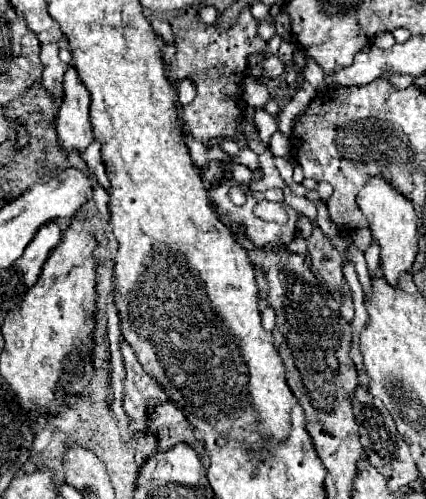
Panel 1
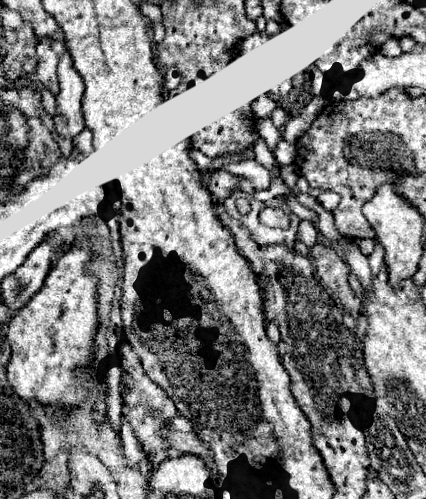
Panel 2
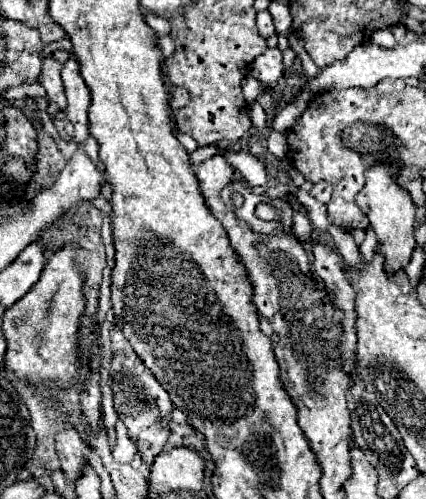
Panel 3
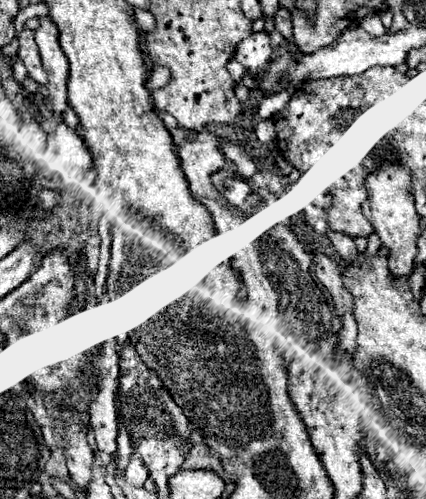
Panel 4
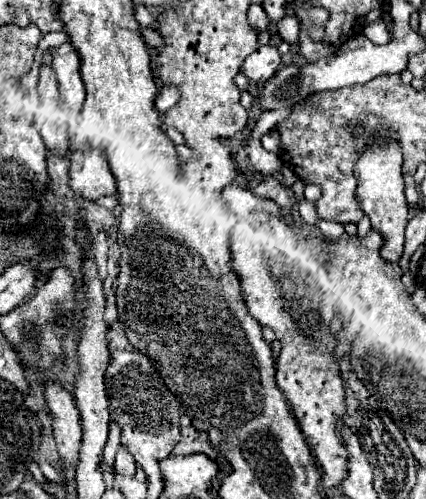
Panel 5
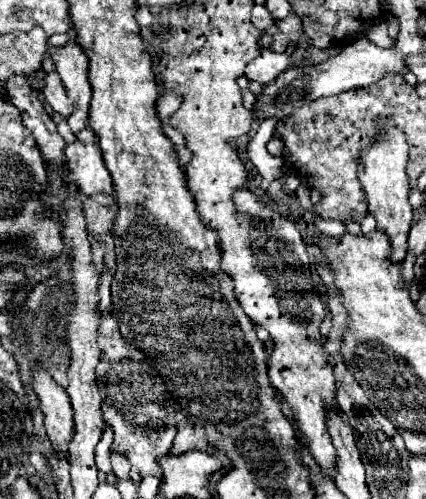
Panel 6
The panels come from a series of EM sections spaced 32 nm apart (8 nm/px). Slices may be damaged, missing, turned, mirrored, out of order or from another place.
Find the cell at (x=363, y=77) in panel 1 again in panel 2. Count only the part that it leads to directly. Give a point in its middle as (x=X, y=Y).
(x=377, y=75)

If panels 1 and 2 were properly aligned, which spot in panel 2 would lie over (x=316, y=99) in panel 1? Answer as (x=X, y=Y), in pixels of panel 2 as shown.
(x=324, y=111)

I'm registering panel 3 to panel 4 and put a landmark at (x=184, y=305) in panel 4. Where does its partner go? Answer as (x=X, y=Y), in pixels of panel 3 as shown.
(x=170, y=289)

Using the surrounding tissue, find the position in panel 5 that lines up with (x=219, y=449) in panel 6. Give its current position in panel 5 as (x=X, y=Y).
(x=224, y=452)

